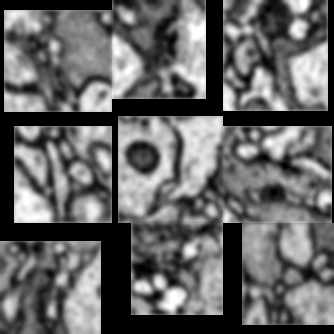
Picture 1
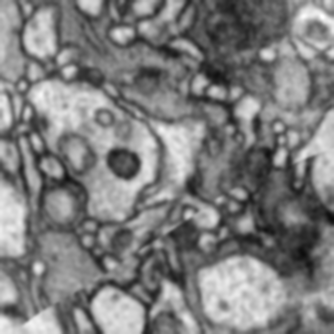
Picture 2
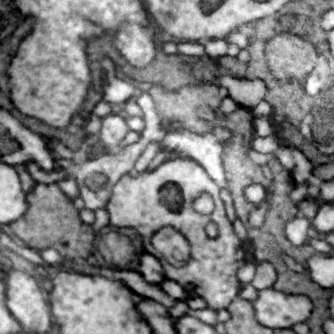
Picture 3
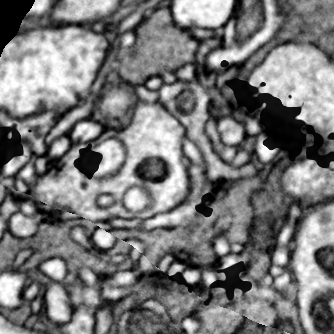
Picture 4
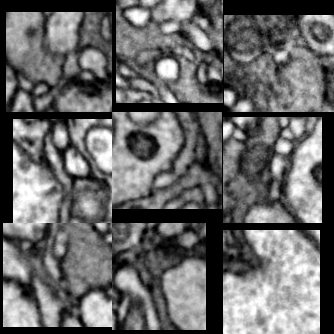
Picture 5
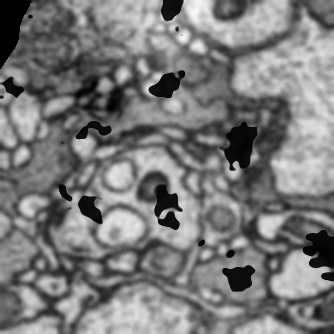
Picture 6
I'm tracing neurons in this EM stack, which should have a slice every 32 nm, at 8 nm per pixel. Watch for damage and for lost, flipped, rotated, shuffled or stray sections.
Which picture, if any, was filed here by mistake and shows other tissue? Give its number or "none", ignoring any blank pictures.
none

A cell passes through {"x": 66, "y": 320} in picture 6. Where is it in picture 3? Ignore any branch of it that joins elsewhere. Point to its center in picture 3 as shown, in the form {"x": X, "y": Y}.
{"x": 161, "y": 319}

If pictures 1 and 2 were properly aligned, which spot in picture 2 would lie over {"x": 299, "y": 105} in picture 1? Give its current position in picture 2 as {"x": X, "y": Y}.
{"x": 209, "y": 320}

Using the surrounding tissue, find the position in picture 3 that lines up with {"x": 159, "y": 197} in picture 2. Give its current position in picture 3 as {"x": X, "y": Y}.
{"x": 147, "y": 155}

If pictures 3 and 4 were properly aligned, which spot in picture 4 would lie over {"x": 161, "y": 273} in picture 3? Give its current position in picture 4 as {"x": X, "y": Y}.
{"x": 80, "y": 139}

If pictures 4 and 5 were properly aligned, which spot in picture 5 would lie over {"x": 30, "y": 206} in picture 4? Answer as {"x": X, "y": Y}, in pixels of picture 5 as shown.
{"x": 88, "y": 79}

